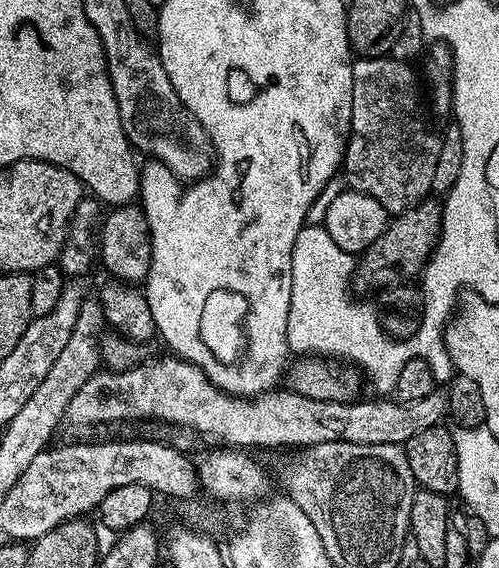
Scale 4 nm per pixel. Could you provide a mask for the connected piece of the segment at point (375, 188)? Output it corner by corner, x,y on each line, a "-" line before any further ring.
365,56
353,63
353,110
351,111
351,135
343,155
342,171
347,172
348,189
369,194
385,206
388,214
398,214
418,204
433,189
433,174
437,156
441,151
442,135
427,125
423,104
419,101
419,84
415,72
406,60
386,56

